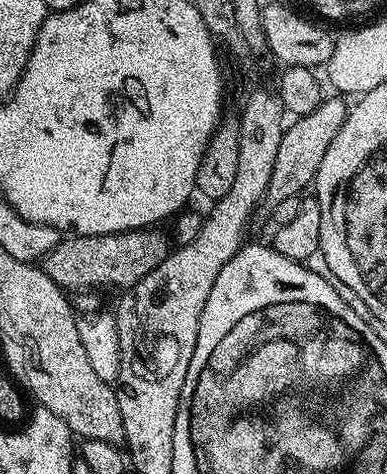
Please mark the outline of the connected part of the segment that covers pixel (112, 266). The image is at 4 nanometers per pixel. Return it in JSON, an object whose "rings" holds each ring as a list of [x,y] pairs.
{"rings":[[[147,228],[144,230],[125,230],[119,234],[80,234],[77,236],[63,237],[61,242],[48,252],[42,259],[40,265],[55,284],[67,292],[94,292],[97,286],[122,286],[129,288],[135,286],[152,268],[156,268],[163,262],[172,249],[172,242],[169,237],[161,234],[161,229]]]}

